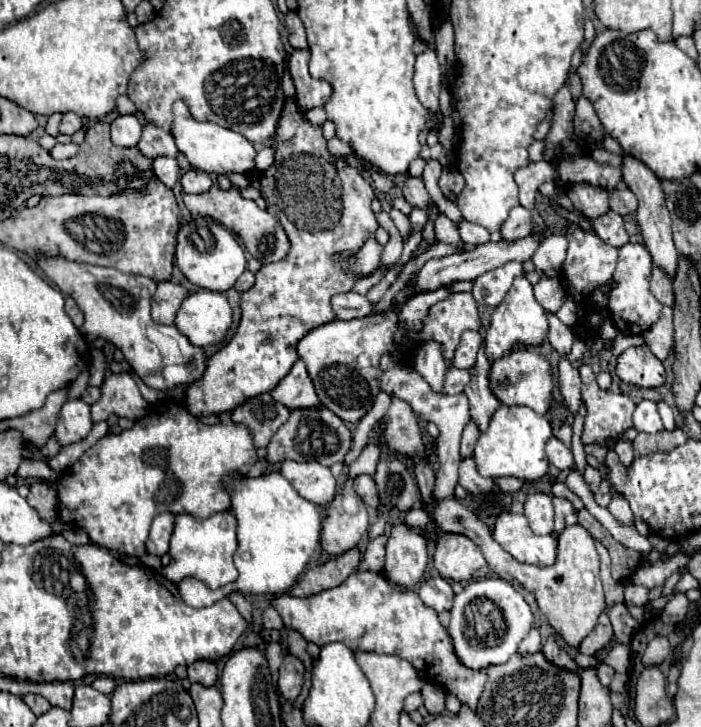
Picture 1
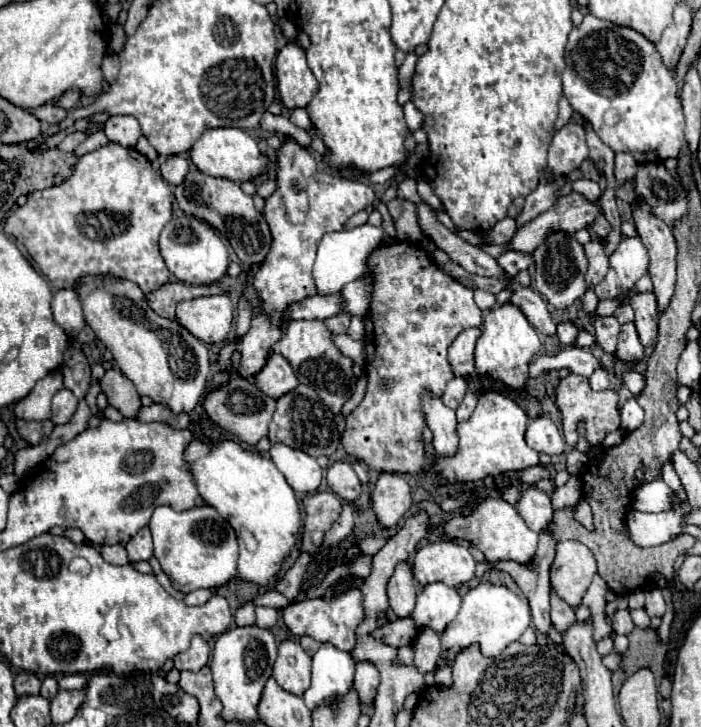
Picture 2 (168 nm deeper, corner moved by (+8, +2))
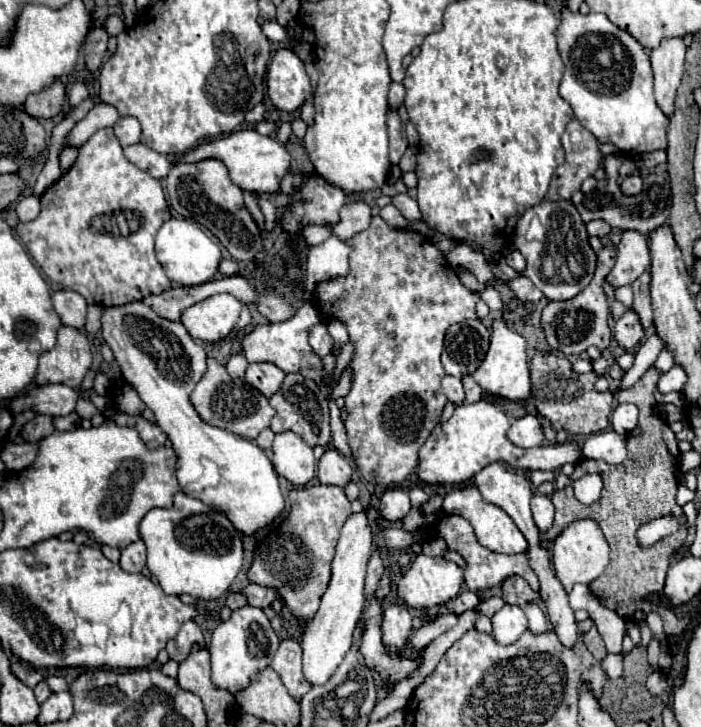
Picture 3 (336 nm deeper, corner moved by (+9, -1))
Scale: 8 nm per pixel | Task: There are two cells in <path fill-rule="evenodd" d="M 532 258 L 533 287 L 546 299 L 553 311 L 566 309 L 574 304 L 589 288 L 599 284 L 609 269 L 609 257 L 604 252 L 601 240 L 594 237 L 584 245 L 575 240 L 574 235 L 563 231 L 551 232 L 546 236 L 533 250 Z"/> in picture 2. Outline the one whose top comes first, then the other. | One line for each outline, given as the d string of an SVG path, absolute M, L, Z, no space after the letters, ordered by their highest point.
M563 231L551 232L533 250L534 260L533 287L546 299L551 310L561 310L574 304L589 289L585 281L588 270L588 258L584 251L584 244L575 240L574 235Z
M595 237L584 245L584 251L588 258L585 281L588 287L592 288L606 276L609 269L609 257L604 252L602 241Z

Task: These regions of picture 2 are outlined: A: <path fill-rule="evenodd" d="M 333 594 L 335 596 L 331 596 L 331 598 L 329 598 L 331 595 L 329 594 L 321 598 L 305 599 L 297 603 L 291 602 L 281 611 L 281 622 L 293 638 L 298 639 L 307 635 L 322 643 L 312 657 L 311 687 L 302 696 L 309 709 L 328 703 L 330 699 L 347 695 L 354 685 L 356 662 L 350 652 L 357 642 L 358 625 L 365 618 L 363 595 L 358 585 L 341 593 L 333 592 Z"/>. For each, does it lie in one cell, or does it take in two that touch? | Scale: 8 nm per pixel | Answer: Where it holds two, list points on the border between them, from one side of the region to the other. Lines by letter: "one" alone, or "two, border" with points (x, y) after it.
A: two, border (322, 643), (330, 643), (349, 653)

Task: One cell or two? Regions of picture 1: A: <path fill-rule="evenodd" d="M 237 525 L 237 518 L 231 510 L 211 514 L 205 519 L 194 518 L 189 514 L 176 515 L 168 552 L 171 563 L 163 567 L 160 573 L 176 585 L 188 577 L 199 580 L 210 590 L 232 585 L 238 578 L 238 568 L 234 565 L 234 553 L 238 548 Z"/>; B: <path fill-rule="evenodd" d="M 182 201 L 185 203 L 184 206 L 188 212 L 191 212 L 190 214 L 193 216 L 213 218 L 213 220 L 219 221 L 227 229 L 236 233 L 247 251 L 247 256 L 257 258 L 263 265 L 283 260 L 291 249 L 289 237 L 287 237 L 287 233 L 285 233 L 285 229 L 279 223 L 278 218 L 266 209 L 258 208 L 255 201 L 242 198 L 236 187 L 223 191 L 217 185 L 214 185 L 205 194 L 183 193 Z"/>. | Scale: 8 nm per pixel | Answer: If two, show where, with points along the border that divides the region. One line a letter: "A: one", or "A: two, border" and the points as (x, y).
A: one
B: one

